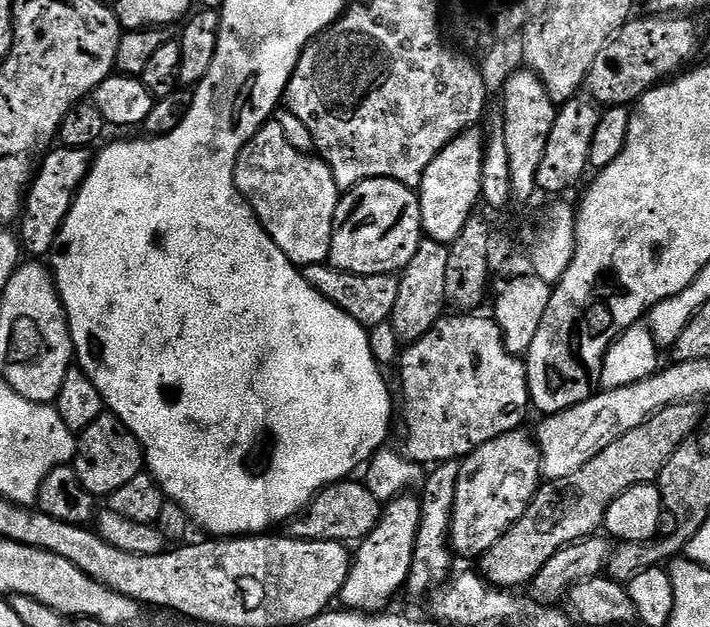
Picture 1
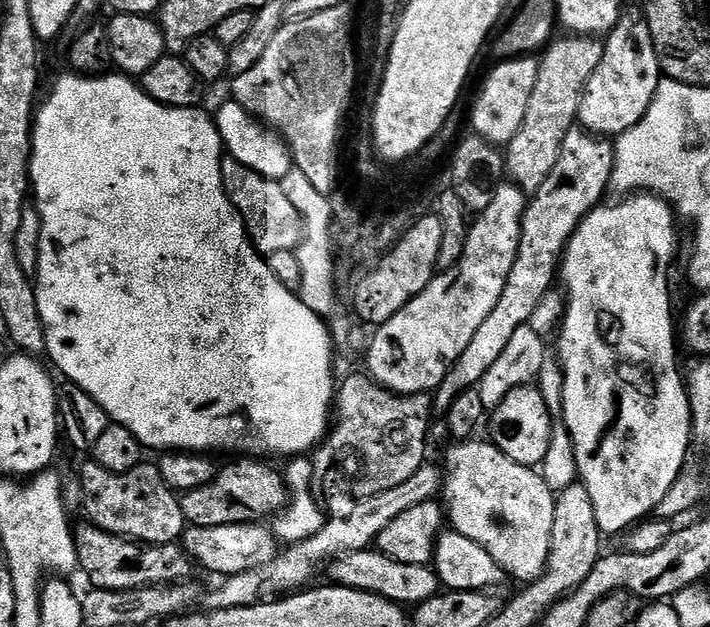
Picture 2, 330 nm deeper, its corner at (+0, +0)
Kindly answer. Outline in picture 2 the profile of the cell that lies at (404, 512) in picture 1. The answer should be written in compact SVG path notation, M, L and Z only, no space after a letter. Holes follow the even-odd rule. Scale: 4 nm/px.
M579 126L572 127L566 138L562 138L562 150L558 154L558 162L554 162L554 170L550 170L546 182L531 193L524 209L524 221L520 223L520 245L514 266L510 266L510 278L506 278L502 298L498 298L486 322L482 322L474 338L470 338L470 346L462 350L446 378L442 378L436 387L434 408L437 413L447 413L458 394L479 385L486 370L490 370L490 366L498 362L502 350L506 350L512 335L527 325L530 314L538 310L542 298L553 291L555 284L552 283L557 283L560 261L569 238L575 234L581 220L605 199L604 191L609 191L615 157L616 149L611 139L585 132Z

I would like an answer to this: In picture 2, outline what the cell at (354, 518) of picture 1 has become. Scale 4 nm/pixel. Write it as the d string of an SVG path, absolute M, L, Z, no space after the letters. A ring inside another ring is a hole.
M236 458L233 464L224 464L214 482L206 482L198 490L190 490L180 496L180 505L185 521L191 527L230 526L231 524L251 524L256 516L275 517L284 511L289 503L287 483L279 471L271 468L271 463L260 458Z

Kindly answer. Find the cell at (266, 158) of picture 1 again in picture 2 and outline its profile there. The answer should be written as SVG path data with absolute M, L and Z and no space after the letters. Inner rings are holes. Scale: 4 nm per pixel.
M231 158L221 160L220 165L226 194L236 207L236 213L244 219L248 236L257 252L268 258L278 250L292 252L302 239L302 225L300 215L294 210L294 206L290 206L290 200L286 198L279 182L266 180L264 176Z

